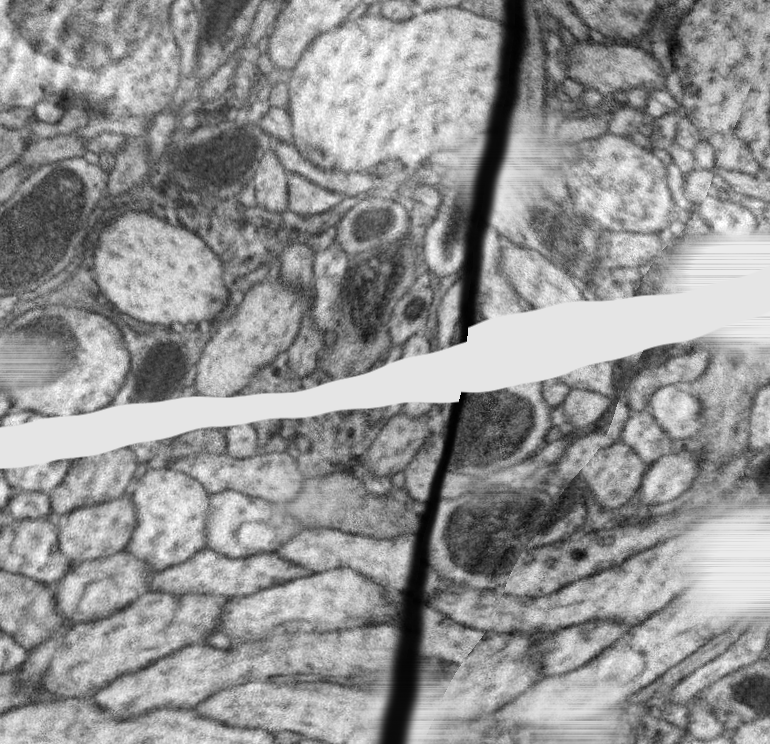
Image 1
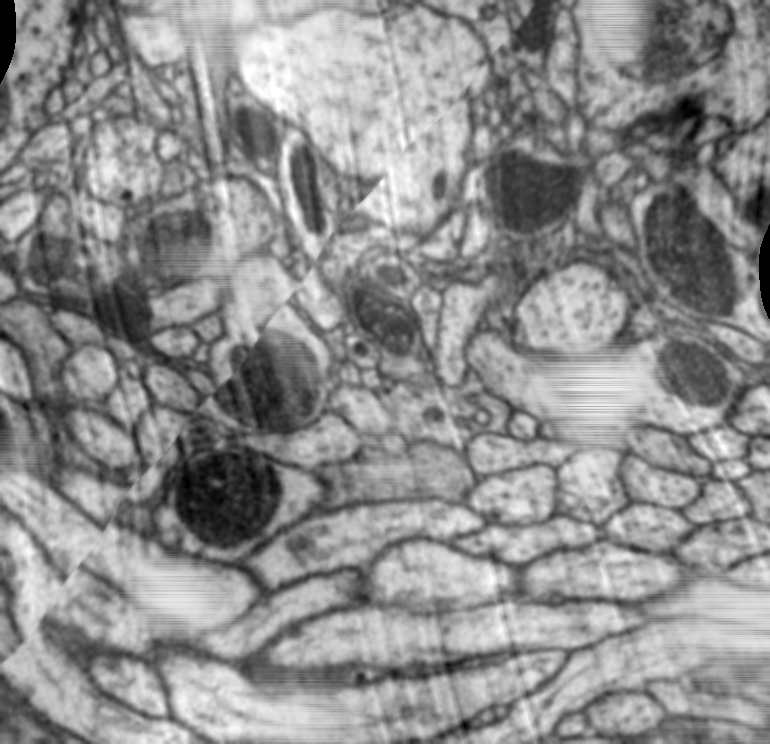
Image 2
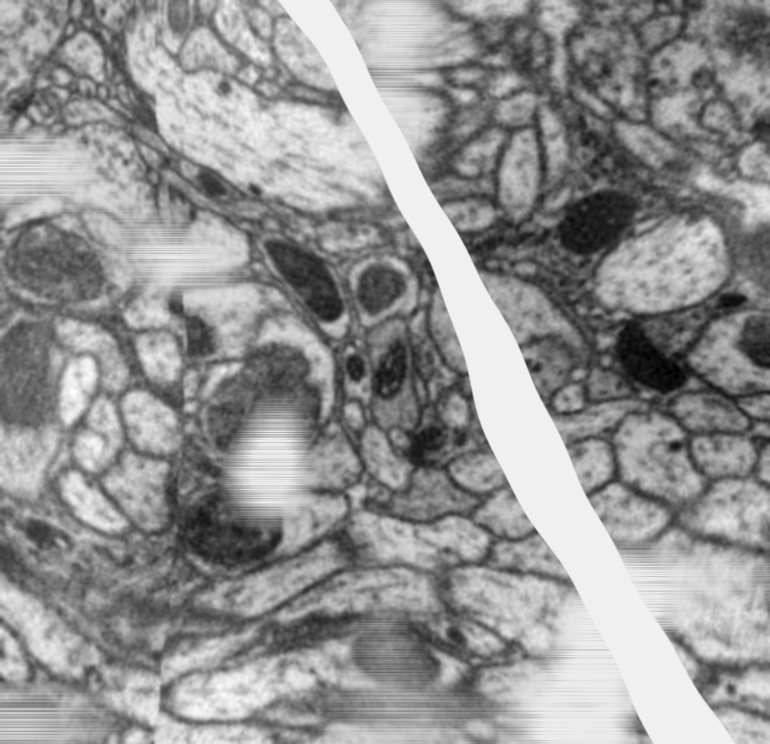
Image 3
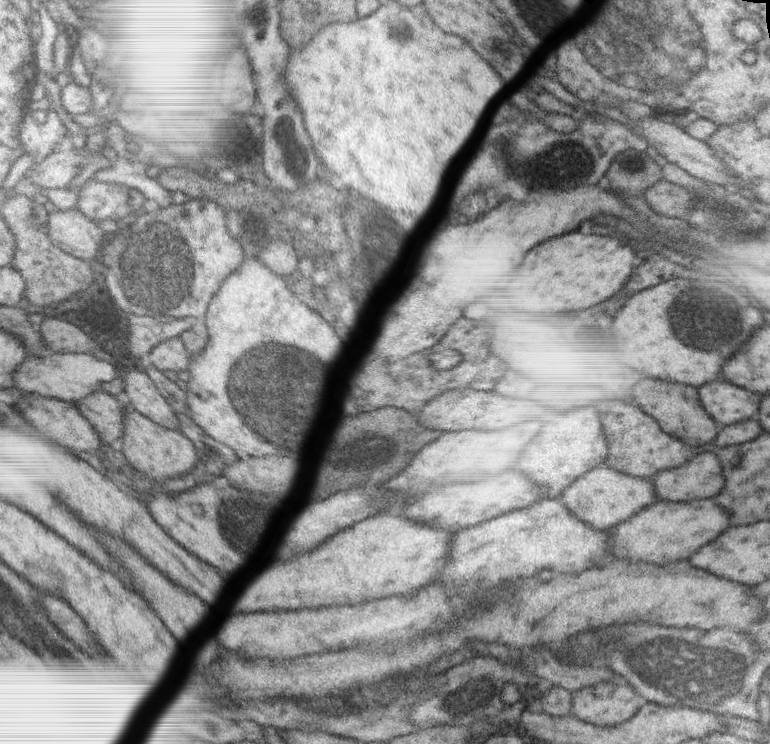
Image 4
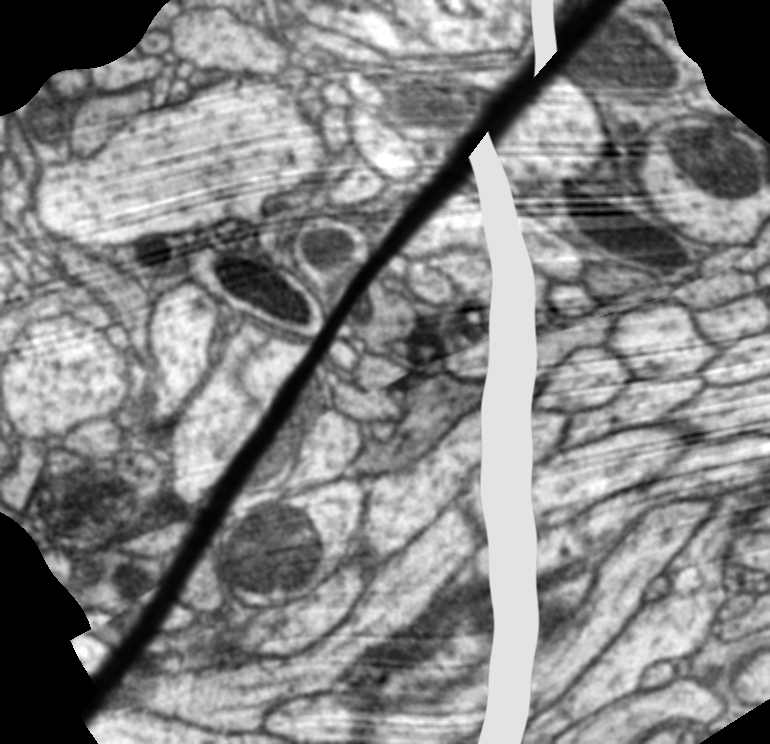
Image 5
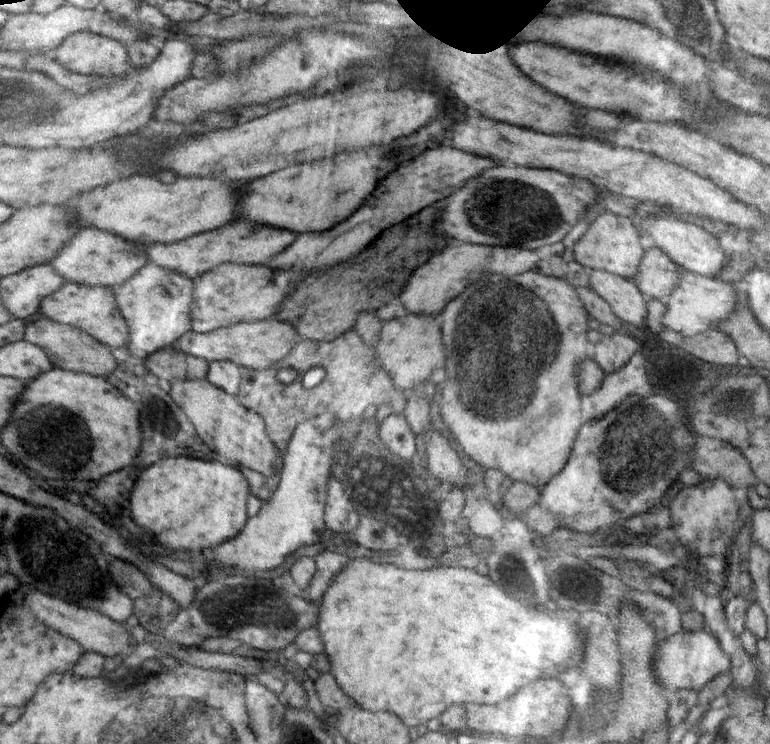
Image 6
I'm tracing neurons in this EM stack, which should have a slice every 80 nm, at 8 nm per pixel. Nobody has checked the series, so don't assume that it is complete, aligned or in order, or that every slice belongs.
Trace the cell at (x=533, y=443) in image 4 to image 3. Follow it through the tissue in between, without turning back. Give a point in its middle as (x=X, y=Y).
(x=647, y=445)

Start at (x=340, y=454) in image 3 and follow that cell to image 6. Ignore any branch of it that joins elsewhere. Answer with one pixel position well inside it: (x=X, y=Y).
(x=437, y=280)

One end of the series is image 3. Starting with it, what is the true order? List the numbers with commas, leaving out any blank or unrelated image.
3, 5, 1, 2, 6, 4

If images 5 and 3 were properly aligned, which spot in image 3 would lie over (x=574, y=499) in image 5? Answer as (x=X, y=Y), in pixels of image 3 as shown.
(x=463, y=606)

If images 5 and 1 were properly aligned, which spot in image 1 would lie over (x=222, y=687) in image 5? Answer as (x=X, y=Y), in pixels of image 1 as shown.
(x=631, y=581)

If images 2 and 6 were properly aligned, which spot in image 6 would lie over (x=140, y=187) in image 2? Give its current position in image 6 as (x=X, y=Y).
(x=680, y=497)

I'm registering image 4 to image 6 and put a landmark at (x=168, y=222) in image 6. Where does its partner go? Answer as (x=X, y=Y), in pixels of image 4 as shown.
(x=548, y=525)

